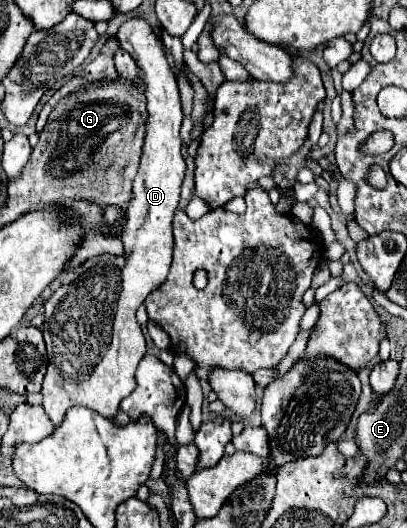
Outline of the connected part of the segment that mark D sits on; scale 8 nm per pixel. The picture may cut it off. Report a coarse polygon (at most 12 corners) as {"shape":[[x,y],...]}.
{"shape":[[145,19],[117,41],[149,121],[123,255],[45,301],[55,425],[135,389],[135,311],[165,281],[186,163],[183,109]]}

